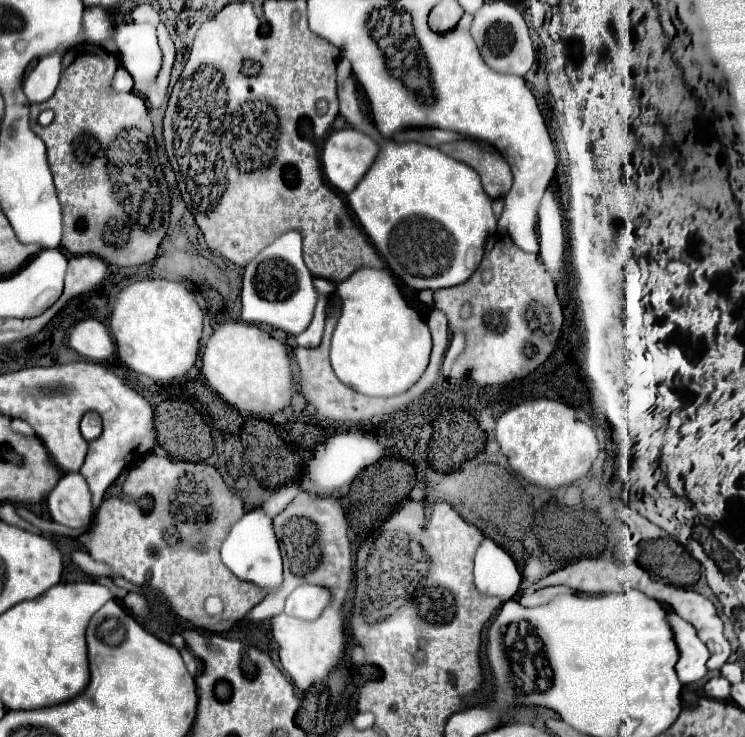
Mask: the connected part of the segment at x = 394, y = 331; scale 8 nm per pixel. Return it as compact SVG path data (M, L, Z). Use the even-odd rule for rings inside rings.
M389 268L351 274L337 286L343 300L331 340L331 364L337 378L365 396L397 396L407 392L429 366L431 332L425 320L401 296L399 280Z

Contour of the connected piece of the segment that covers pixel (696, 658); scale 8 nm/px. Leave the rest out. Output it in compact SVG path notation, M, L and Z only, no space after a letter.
M669 612L669 622L675 632L675 642L681 652L681 658L677 662L677 674L683 686L699 682L705 678L707 660L709 660L709 648L699 640L695 628L687 624L683 618L679 618L675 612Z

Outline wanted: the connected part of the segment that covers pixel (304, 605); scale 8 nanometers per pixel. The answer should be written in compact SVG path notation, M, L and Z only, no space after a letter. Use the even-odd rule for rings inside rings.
M301 584L291 592L285 604L285 614L295 616L299 620L313 622L321 612L331 604L331 592L323 586Z

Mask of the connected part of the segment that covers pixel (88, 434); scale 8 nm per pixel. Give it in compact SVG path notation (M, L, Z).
M87 412L81 420L81 434L87 442L91 440L97 440L103 432L103 426L101 426L101 416L97 412Z

